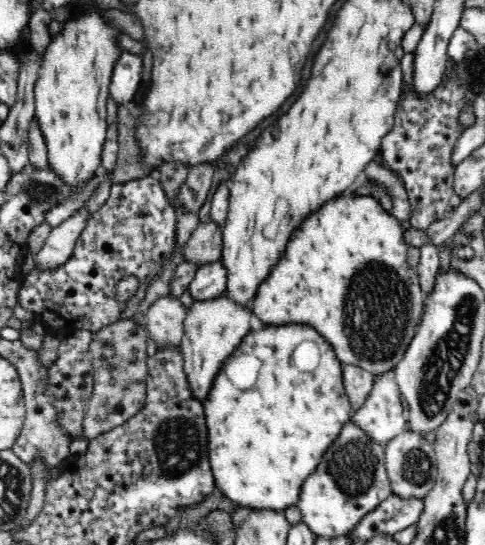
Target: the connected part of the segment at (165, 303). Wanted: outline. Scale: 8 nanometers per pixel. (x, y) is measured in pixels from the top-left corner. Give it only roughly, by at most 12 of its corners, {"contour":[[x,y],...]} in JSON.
{"contour":[[172,293],[146,311],[156,347],[181,345],[186,306]]}

